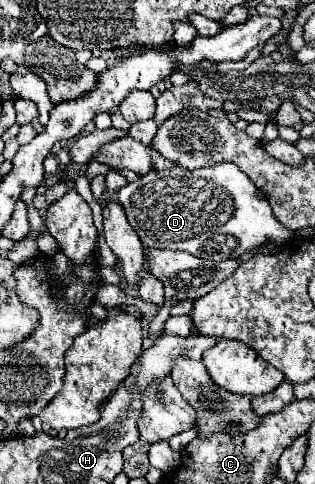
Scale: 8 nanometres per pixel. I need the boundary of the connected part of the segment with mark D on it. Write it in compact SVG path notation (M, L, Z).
M213 164L187 170L183 166L173 166L167 170L153 170L151 174L139 176L135 182L117 190L117 200L125 208L125 214L137 232L139 240L147 248L167 248L167 250L185 250L203 260L231 260L243 254L249 248L257 248L267 242L287 242L293 238L293 232L287 230L271 214L271 206L261 190L235 166L235 164Z

